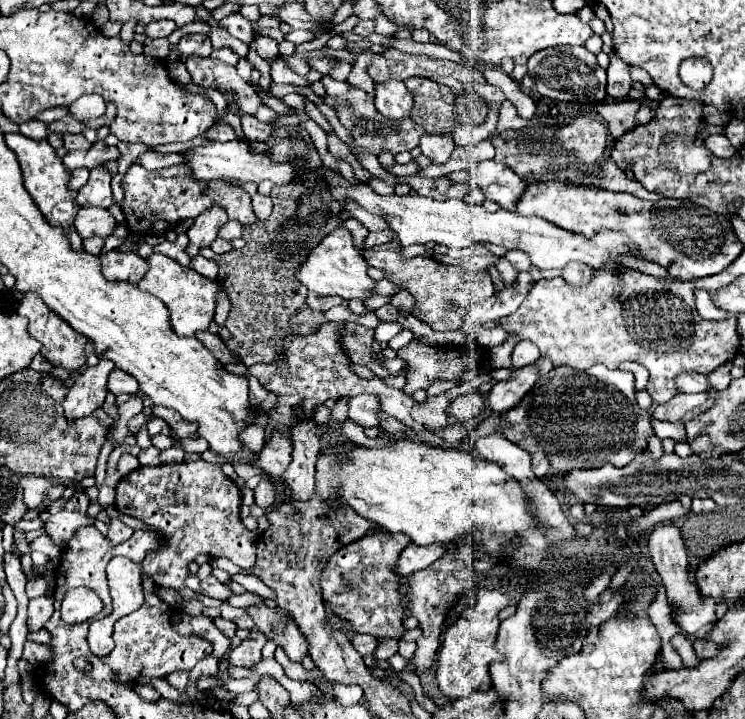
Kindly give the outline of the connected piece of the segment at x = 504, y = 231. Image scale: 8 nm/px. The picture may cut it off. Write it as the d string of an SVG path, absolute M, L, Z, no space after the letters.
M321 166L317 170L317 176L321 176L321 180L325 180L329 184L329 192L333 192L333 198L343 208L347 206L347 200L353 200L363 210L383 212L387 226L393 232L397 232L397 238L403 246L435 242L435 244L445 244L447 248L465 248L465 246L471 246L477 242L491 242L491 244L503 246L507 250L511 250L511 248L523 250L531 258L531 264L537 266L539 270L551 270L551 268L561 270L569 262L581 262L593 270L609 270L617 276L613 300L619 300L619 296L623 294L621 274L627 268L623 264L623 258L635 258L635 260L641 258L637 248L633 248L633 244L629 244L627 236L623 236L619 232L599 230L593 238L585 240L583 236L557 228L537 216L519 216L513 212L505 212L503 208L499 208L497 212L491 214L483 206L473 206L473 204L467 204L465 200L455 200L455 198L433 200L433 198L425 198L425 196L417 196L417 194L415 196L411 196L411 194L381 196L381 194L373 192L373 188L369 184L351 184L341 176L341 172L335 172L327 166Z

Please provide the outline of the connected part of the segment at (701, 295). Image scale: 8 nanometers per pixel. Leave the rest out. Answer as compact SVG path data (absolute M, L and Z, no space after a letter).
M704 290L696 292L696 308L701 317L707 320L721 320L728 317L727 311L717 308Z

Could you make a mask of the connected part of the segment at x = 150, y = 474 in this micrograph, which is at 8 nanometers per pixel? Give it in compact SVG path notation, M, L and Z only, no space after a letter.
M197 460L139 466L119 480L115 492L115 508L121 514L129 514L137 520L145 518L145 524L153 528L161 540L165 540L165 548L151 550L140 564L124 557L114 557L107 566L141 566L141 572L145 572L143 576L151 576L155 584L173 590L183 586L183 580L189 574L187 564L193 562L201 552L213 558L229 558L243 570L253 568L257 534L241 524L241 490L237 492L235 482L221 472L219 464L215 466L205 460Z

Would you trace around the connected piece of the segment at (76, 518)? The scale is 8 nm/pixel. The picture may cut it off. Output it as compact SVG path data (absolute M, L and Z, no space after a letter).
M77 490L67 500L65 508L61 512L53 514L47 520L45 532L53 538L53 542L59 548L65 548L65 544L71 540L71 536L73 536L73 532L77 532L77 528L92 525L95 521L86 514L91 501L89 501L89 497L83 492L83 490Z

